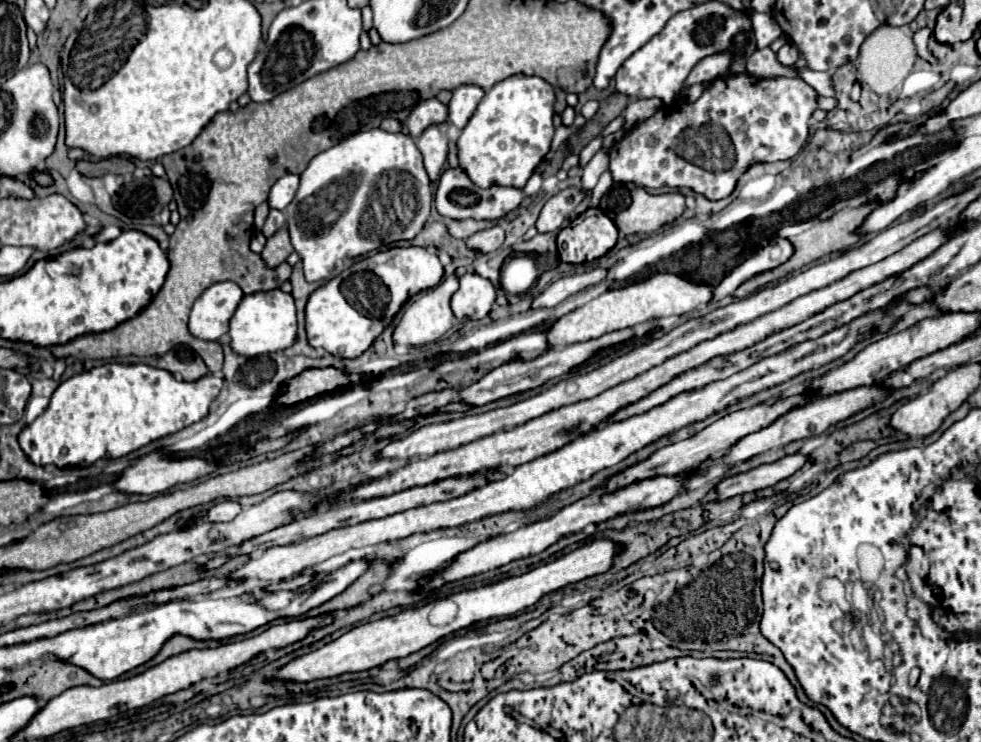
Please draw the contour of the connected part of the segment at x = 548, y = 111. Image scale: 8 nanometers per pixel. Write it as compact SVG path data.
M515 74L485 92L475 114L457 140L459 166L469 174L471 182L479 188L489 188L491 182L497 182L499 186L523 188L551 148L555 132L553 106L555 90L539 76Z

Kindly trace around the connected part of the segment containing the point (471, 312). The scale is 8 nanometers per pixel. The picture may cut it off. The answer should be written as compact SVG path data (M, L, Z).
M465 274L461 276L461 286L451 298L453 314L459 320L479 320L489 314L495 302L495 288L493 284L479 276L479 274Z

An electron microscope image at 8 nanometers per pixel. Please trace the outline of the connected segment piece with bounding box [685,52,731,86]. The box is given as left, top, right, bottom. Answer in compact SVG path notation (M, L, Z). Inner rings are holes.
M723 52L723 56L705 56L691 70L685 86L697 84L697 82L713 82L729 70L729 64L731 64L731 52Z

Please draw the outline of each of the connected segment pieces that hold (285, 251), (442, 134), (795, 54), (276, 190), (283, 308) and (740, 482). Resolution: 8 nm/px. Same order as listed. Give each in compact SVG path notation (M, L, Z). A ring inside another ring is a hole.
M283 226L277 234L273 234L267 240L267 244L265 244L263 252L261 252L261 258L267 264L267 268L275 268L281 262L285 262L291 252L293 252L293 248L289 244L289 234L287 234L287 228Z
M447 124L427 128L415 144L423 156L429 180L437 182L443 172L443 164L447 162Z
M787 42L785 46L781 46L781 50L777 52L777 60L783 66L793 66L797 62L797 58L799 58L799 50L791 42Z
M287 174L281 180L277 180L269 192L269 200L267 200L269 208L285 210L287 204L293 200L297 186L299 186L299 176L295 176L295 174Z
M277 290L247 294L237 312L231 318L231 348L241 356L259 356L267 352L285 350L295 342L297 336L297 320L295 320L295 302L291 294Z
M791 454L791 456L785 456L773 464L763 464L759 468L745 472L745 474L725 478L723 482L717 484L717 490L721 492L719 500L775 486L777 482L793 476L807 460L809 460L809 456L805 456L805 454Z

